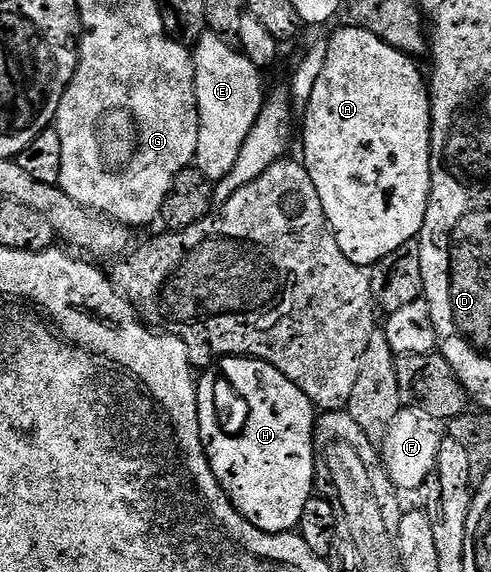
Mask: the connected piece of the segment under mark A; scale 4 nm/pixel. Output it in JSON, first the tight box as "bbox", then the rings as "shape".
{"bbox":[301,26,431,269],"shape":[[[348,26],[328,36],[327,61],[324,62],[323,73],[311,92],[310,103],[301,119],[301,151],[305,154],[305,168],[315,193],[319,193],[325,222],[337,248],[355,266],[369,269],[383,257],[395,253],[395,249],[414,242],[421,235],[421,227],[425,223],[424,210],[381,211],[381,202],[389,203],[394,199],[401,203],[405,199],[405,191],[409,191],[413,199],[420,195],[422,198],[426,190],[423,160],[428,156],[431,146],[431,95],[426,84],[424,87],[417,79],[404,79],[373,52],[384,52],[384,41],[359,26]]]}

